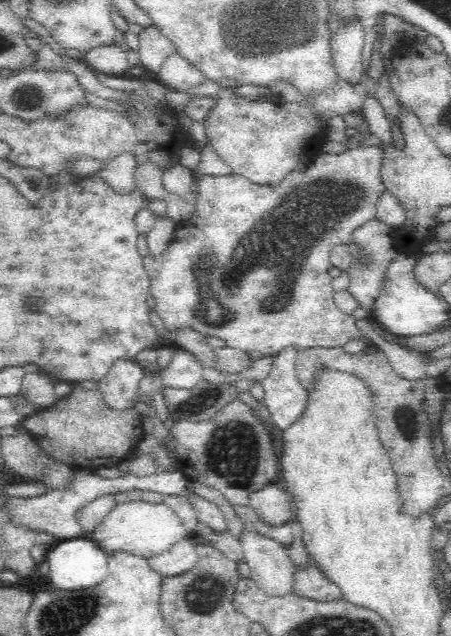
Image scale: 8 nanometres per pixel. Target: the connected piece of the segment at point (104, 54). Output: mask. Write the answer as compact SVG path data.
M119 44L117 46L101 46L91 50L89 54L83 56L85 66L95 72L95 74L107 74L107 76L121 76L127 72L127 54L121 52Z

